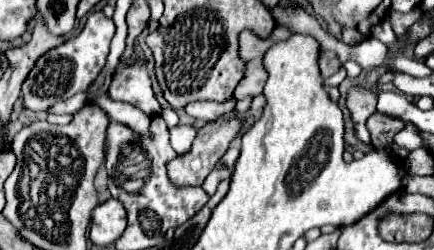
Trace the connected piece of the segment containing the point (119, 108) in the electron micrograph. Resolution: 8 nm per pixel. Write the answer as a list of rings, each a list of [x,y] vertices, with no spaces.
[[[107,92],[91,98],[93,104],[97,104],[99,108],[103,108],[107,112],[109,118],[115,118],[117,122],[121,124],[127,124],[131,126],[135,132],[139,134],[147,134],[147,128],[149,128],[149,118],[145,112],[141,112],[139,108],[127,104],[127,102],[115,102],[109,98]]]

